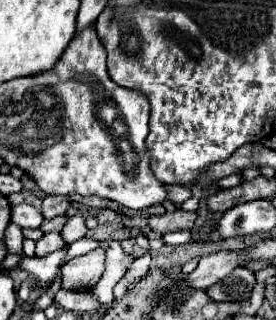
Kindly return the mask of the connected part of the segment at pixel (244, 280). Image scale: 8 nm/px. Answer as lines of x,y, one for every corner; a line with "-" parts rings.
237,268
227,278
213,284
207,290
207,296
215,302
245,302
251,298
253,286
255,274
247,268

